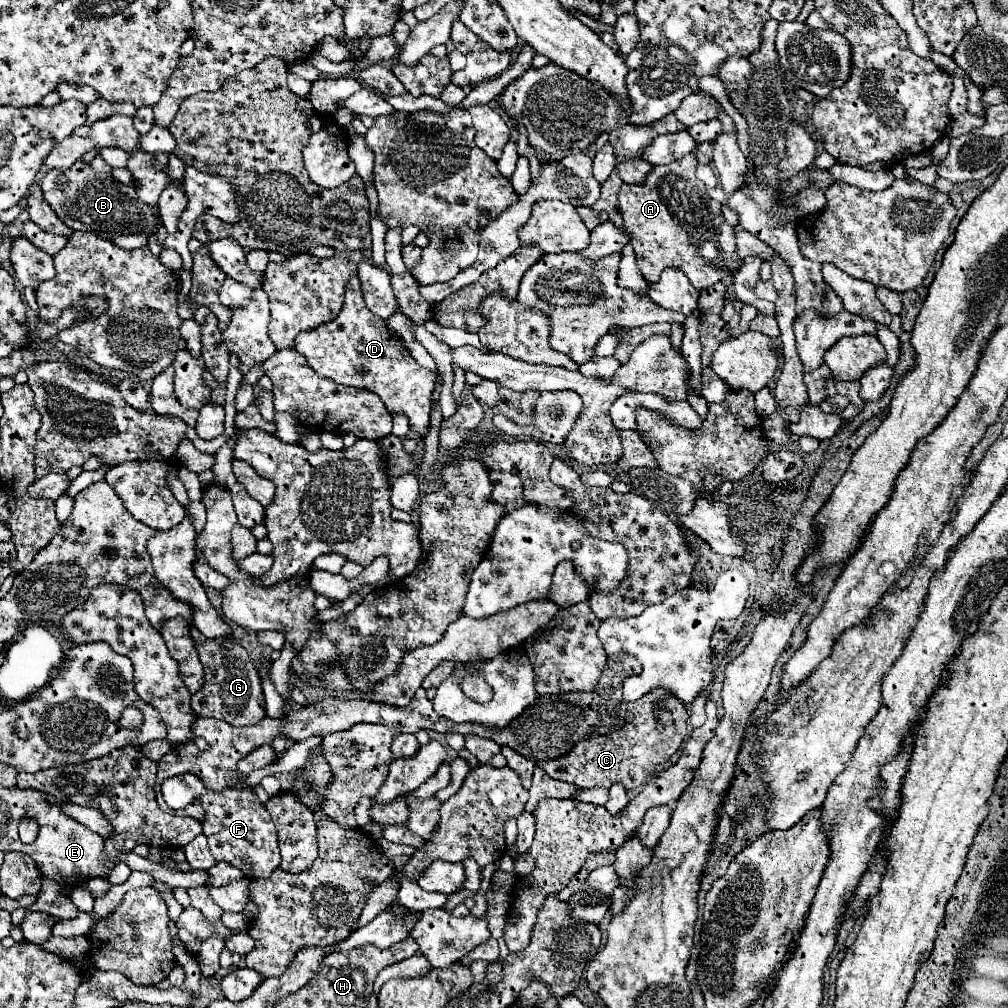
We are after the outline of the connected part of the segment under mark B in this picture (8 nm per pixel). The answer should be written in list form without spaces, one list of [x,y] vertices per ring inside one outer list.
[[[81,159],[75,161],[71,169],[47,171],[41,179],[41,189],[45,201],[69,229],[93,231],[95,235],[101,235],[101,239],[109,239],[119,247],[125,247],[127,251],[145,247],[149,233],[159,225],[159,219],[153,215],[151,207],[137,197],[133,187],[125,187],[109,173],[95,171]]]

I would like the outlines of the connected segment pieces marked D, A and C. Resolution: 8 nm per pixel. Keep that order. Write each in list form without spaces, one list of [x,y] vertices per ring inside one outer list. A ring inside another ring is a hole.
[[[351,277],[345,287],[345,303],[339,315],[327,323],[321,323],[313,331],[303,331],[297,335],[295,349],[321,377],[377,393],[391,415],[409,417],[411,431],[419,437],[429,431],[431,393],[437,373],[421,367],[405,349],[397,333],[365,307],[361,283],[357,277]]]
[[[689,153],[669,165],[653,167],[643,185],[623,183],[617,193],[623,225],[631,233],[639,271],[649,285],[659,281],[663,269],[675,267],[687,275],[695,289],[705,289],[717,283],[717,279],[723,279],[725,271],[735,273],[741,267],[735,231],[727,225],[721,203],[713,201],[705,185],[695,177],[695,167],[697,157]]]
[[[651,691],[635,703],[621,703],[619,717],[625,719],[621,729],[581,741],[569,755],[541,763],[539,767],[543,767],[549,777],[573,783],[581,789],[609,789],[615,783],[621,783],[627,791],[639,789],[649,779],[649,775],[655,775],[665,763],[673,759],[687,739],[687,707],[677,703],[669,691]]]

